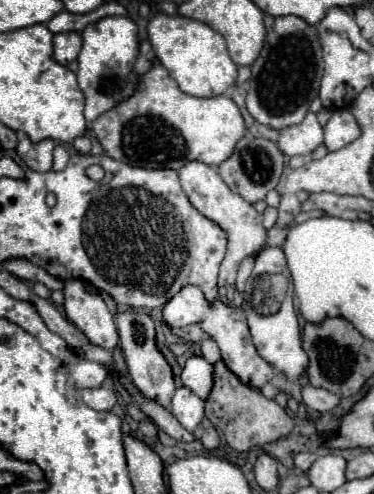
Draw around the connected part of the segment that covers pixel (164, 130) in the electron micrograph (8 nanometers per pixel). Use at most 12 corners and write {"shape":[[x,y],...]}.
{"shape":[[155,58],[89,124],[139,168],[219,166],[245,134],[227,96],[195,98]]}

